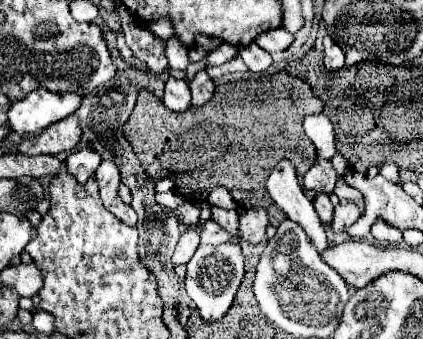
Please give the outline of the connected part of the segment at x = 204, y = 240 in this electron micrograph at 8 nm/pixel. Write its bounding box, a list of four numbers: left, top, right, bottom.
[186,218,230,244]

